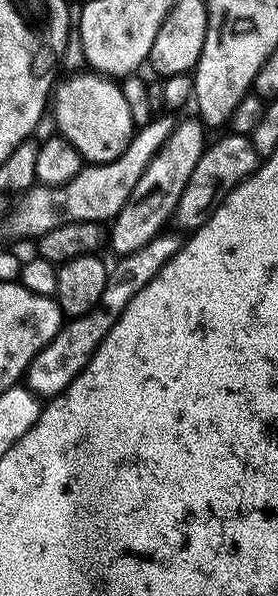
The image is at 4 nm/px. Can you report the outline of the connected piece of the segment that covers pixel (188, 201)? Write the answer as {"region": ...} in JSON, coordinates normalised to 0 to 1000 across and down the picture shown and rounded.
{"region":[[[820,221],[813,228],[791,237],[763,235],[734,248],[709,280],[694,280],[694,294],[680,294],[680,307],[665,307],[665,320],[651,320],[622,371],[669,388],[727,381],[752,361],[766,361],[773,349],[824,327],[824,320],[899,297],[939,275],[924,253],[910,253],[899,228],[838,221]]]}

